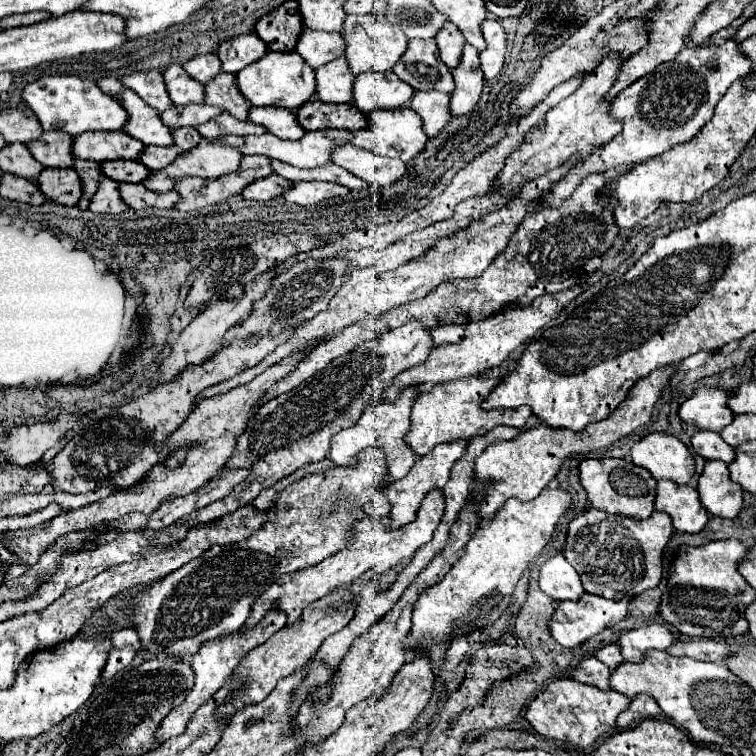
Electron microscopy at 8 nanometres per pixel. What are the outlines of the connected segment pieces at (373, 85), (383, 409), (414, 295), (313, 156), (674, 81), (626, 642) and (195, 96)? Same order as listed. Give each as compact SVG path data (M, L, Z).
M363 72L355 76L353 82L353 104L369 114L375 108L401 108L413 98L413 88L391 72Z
M403 390L401 398L397 398L397 402L393 402L393 404L381 402L377 406L365 408L365 412L357 420L357 424L341 430L339 434L335 434L331 438L331 450L329 450L331 462L335 466L353 466L353 464L357 464L359 452L373 446L385 454L385 464L387 464L387 474L379 480L381 488L387 488L391 482L407 476L407 472L411 470L411 466L417 460L417 458L413 458L413 452L409 450L409 446L405 446L405 440L403 440L405 430L409 430L409 414L411 414L411 404L413 404L415 394L417 394L417 390Z
M567 168L563 170L563 174L551 170L531 182L527 182L517 196L513 196L503 208L499 210L491 210L487 212L485 216L481 216L479 220L471 220L471 226L467 230L459 230L455 234L449 234L447 238L441 238L435 242L435 246L425 254L425 256L419 256L419 258L413 258L409 260L407 264L395 268L395 270L389 270L389 272L377 272L373 266L369 268L357 268L351 272L349 280L341 286L341 290L335 294L335 298L329 302L329 308L319 312L315 318L311 318L309 322L305 322L303 326L299 326L293 336L277 346L267 358L263 358L257 366L225 380L225 382L219 382L217 386L211 386L211 388L205 388L205 392L201 392L197 396L197 402L199 404L203 398L209 398L209 396L215 396L215 394L223 394L231 388L237 388L249 380L253 380L255 376L259 376L261 372L265 372L267 368L279 364L283 358L295 354L295 352L301 352L301 350L309 350L311 346L315 348L317 344L325 342L327 338L343 332L347 326L353 326L365 318L377 318L381 316L383 312L389 312L391 308L395 306L401 306L409 300L417 300L417 298L423 298L427 292L431 292L435 286L439 286L441 282L445 280L455 280L455 278L477 278L477 274L481 274L489 262L493 262L493 258L505 248L505 242L509 240L509 234L513 234L513 230L517 228L517 222L521 222L521 218L525 218L525 214L533 212L535 210L535 198L539 198L553 182L559 182L563 176L565 176Z
M327 128L327 130L309 130L305 132L299 140L281 140L275 138L273 134L265 132L261 136L245 136L245 144L241 146L241 154L263 154L281 162L287 162L297 168L313 168L313 166L323 166L329 164L329 150L343 146L349 142L353 134L349 130L337 130L337 128Z
M737 18L729 30L721 30L713 38L713 46L701 50L681 50L675 60L659 64L651 74L633 82L633 86L621 90L613 100L609 114L623 122L621 134L592 154L599 154L607 168L619 164L639 164L649 158L657 158L677 144L689 142L713 116L717 102L723 98L727 88L749 74L753 62L745 58L733 40L733 30L741 26L745 18Z
M649 624L633 628L617 640L621 656L625 662L641 662L647 650L667 650L673 644L673 634L661 624Z
M171 64L163 70L165 88L169 92L169 98L173 104L189 104L189 102L203 102L203 86L199 82L193 82L185 70L181 70L179 64Z

